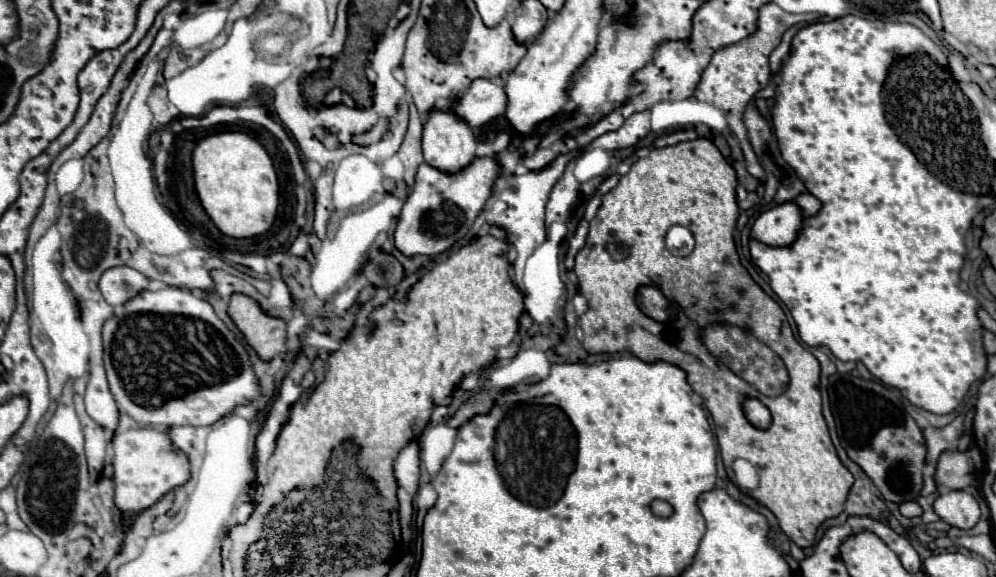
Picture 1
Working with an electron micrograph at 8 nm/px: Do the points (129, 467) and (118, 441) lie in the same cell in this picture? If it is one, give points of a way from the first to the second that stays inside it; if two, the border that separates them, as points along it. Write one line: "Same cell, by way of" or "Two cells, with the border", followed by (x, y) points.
Same cell, by way of (121, 455)

